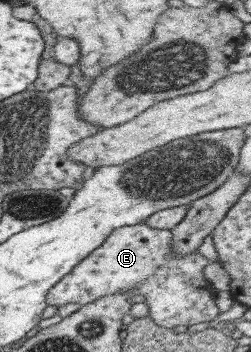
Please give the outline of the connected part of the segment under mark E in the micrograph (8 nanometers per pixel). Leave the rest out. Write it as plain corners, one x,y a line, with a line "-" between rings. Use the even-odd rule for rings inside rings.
143,222
113,229
100,247
48,290
45,302
56,307
70,302
82,306
104,295
133,289
135,295
142,295
151,304
147,315
157,327
189,326
216,319
216,291
203,276
203,267
209,261
196,250
186,257
172,257
170,239
170,230
148,227

